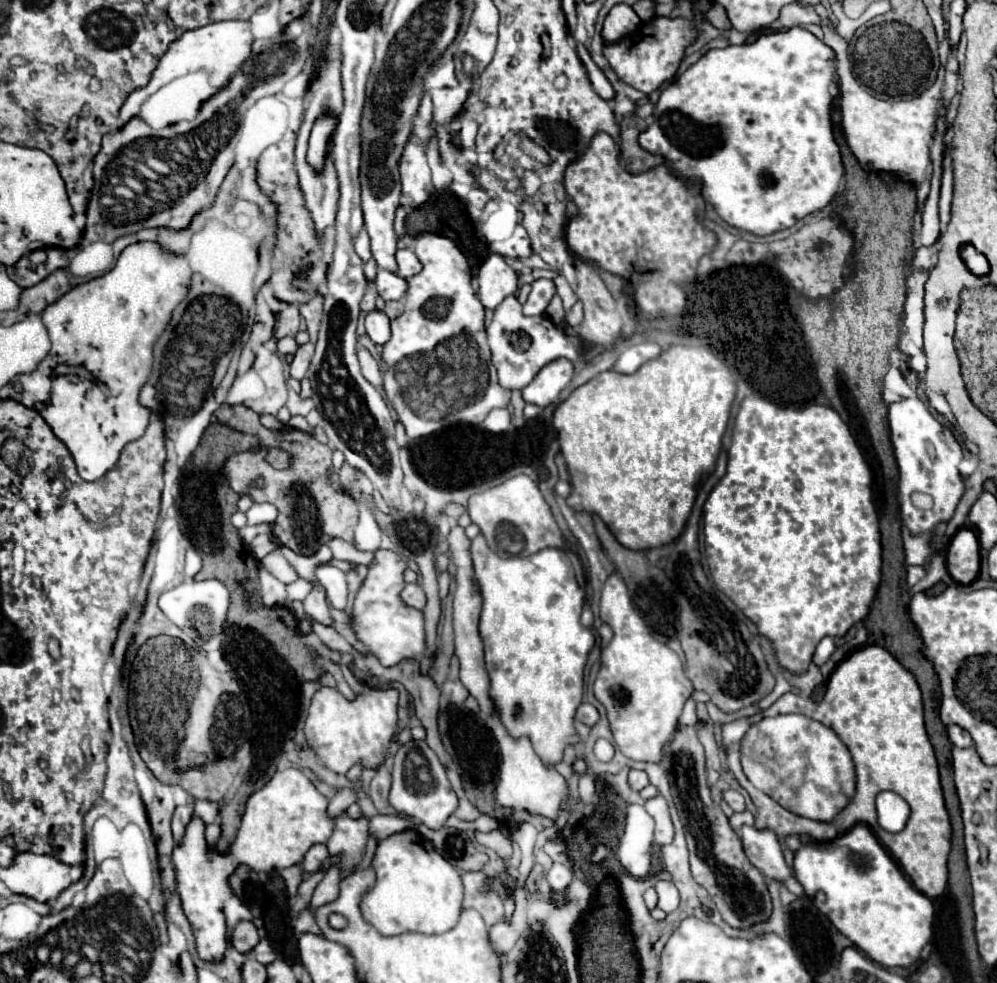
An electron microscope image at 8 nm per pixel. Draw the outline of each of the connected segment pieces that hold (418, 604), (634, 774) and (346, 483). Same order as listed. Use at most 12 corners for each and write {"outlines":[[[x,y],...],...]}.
{"outlines":[[[407,583],[403,603],[413,609],[425,607],[425,593],[417,583]],[[645,771],[629,773],[629,783],[635,791],[649,785]],[[343,463],[339,481],[349,493],[371,493],[369,479]]]}

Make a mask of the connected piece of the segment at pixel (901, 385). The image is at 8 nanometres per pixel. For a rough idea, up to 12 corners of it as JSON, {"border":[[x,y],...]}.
{"border":[[897,355],[883,381],[883,401],[889,405],[909,395]]}

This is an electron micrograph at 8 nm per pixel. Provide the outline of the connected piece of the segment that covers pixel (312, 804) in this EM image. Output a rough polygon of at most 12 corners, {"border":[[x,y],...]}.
{"border":[[301,769],[255,791],[223,877],[271,873],[325,843],[329,799]]}

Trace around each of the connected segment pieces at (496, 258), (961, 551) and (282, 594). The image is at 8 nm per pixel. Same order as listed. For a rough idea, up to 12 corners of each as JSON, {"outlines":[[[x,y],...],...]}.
{"outlines":[[[491,253],[477,271],[477,297],[485,309],[517,291],[517,273]],[[964,527],[945,551],[947,569],[961,585],[979,577],[980,546]],[[259,567],[259,593],[267,607],[283,605],[285,585]]]}

